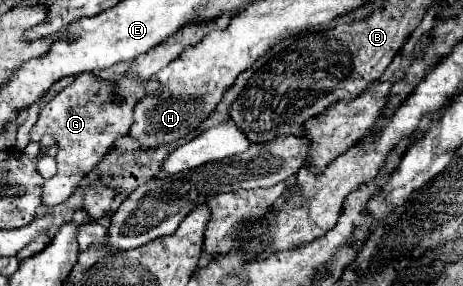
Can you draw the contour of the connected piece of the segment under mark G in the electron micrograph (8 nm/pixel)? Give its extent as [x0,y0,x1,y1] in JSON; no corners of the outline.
[31,73,159,207]

